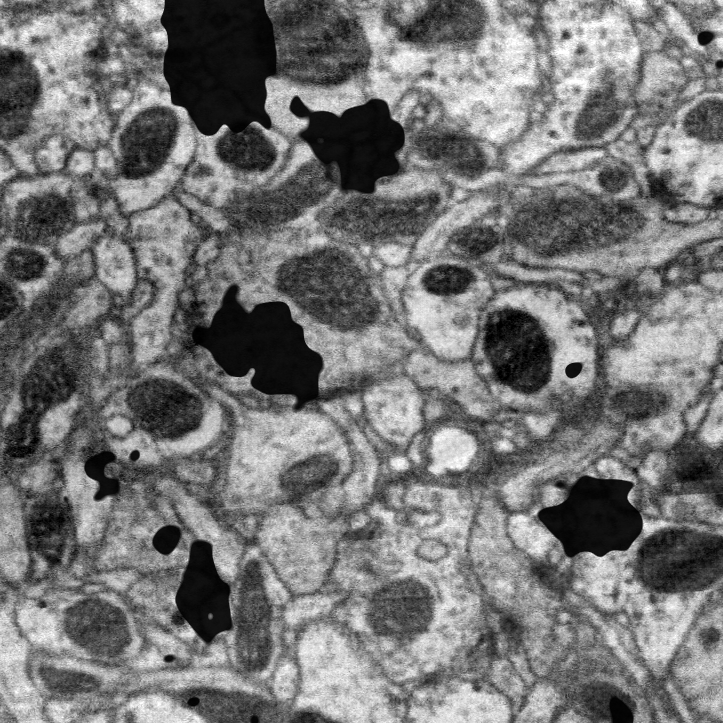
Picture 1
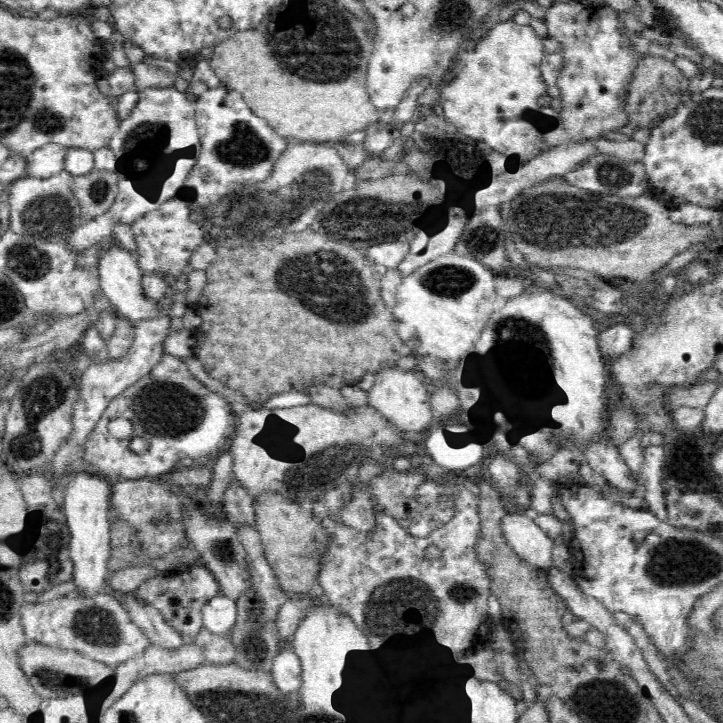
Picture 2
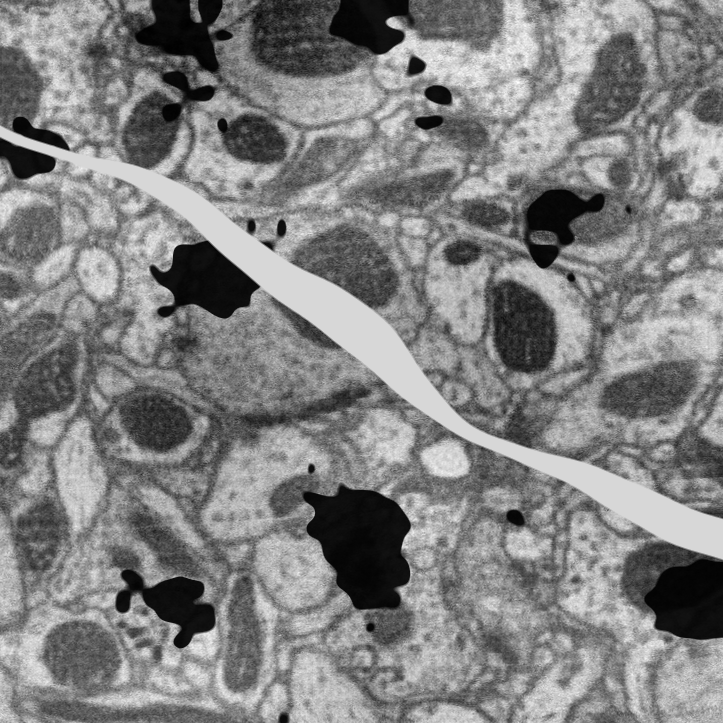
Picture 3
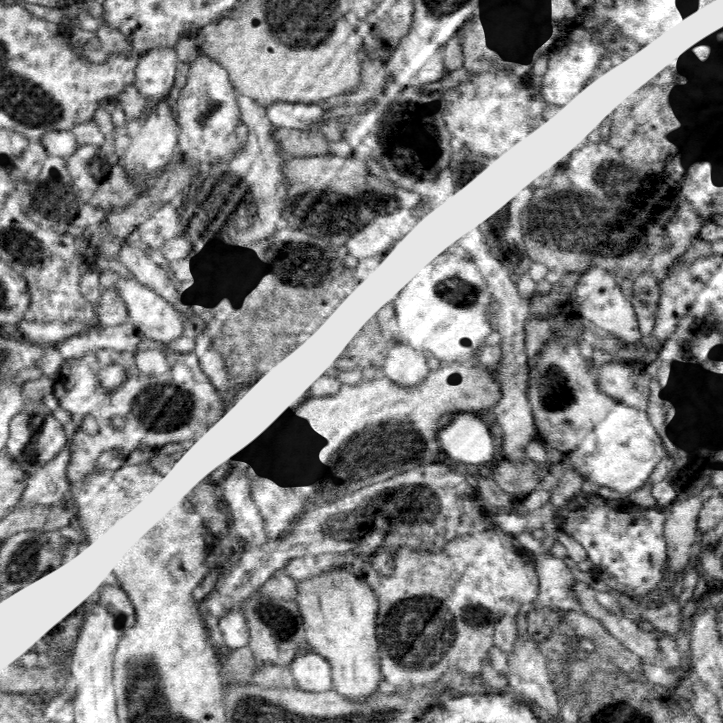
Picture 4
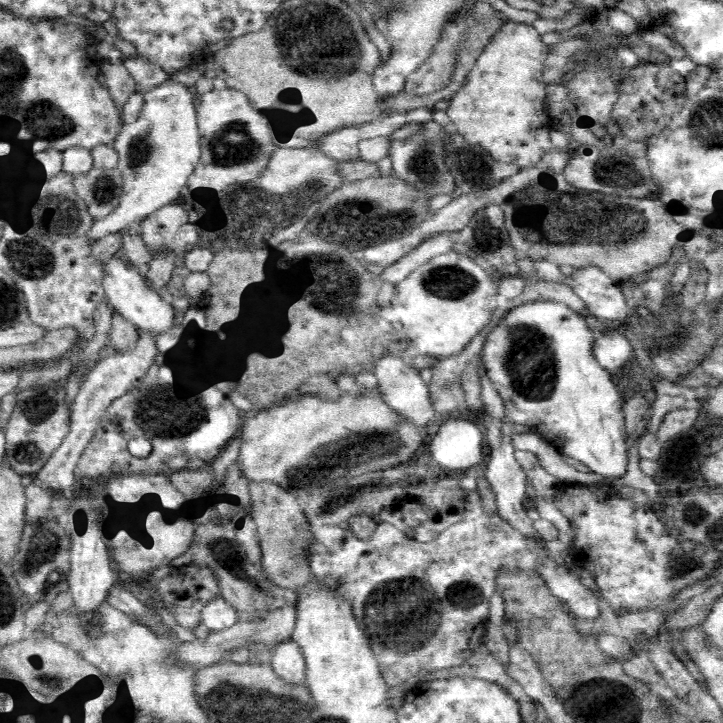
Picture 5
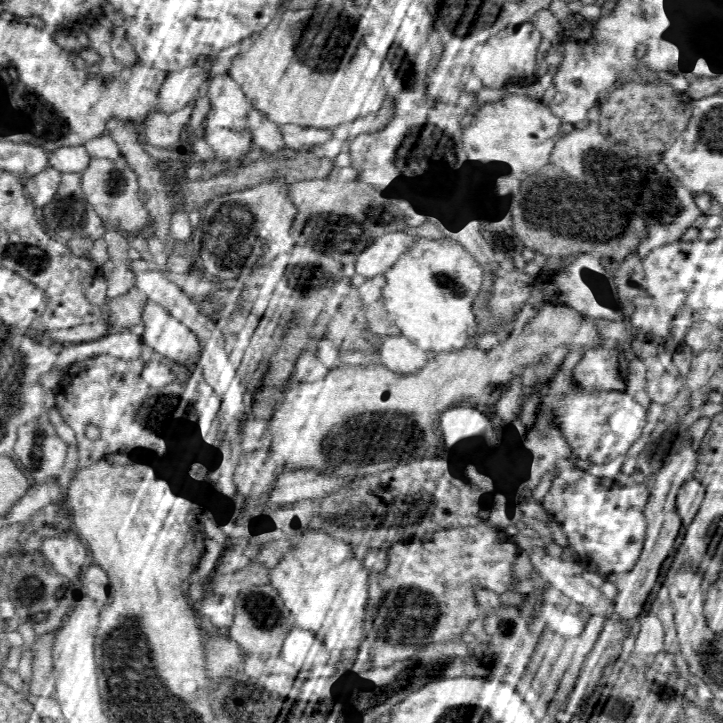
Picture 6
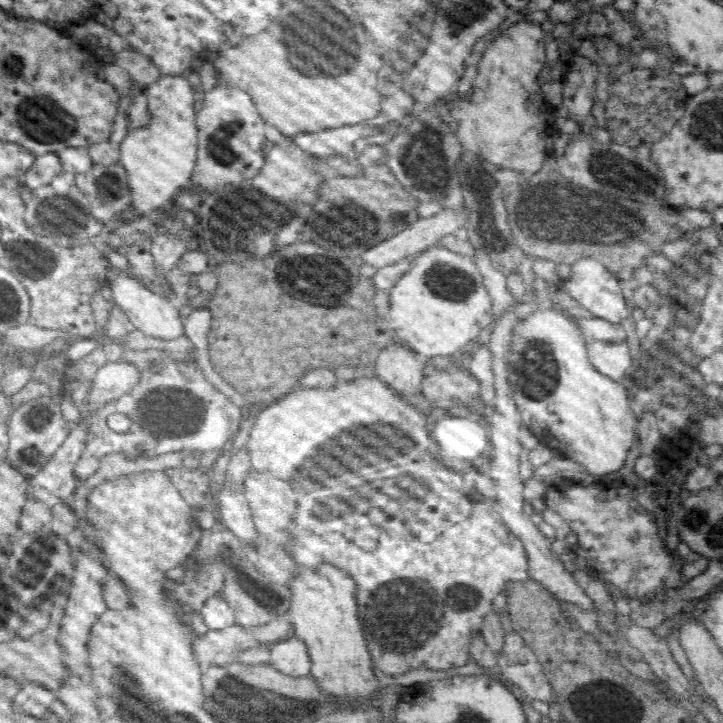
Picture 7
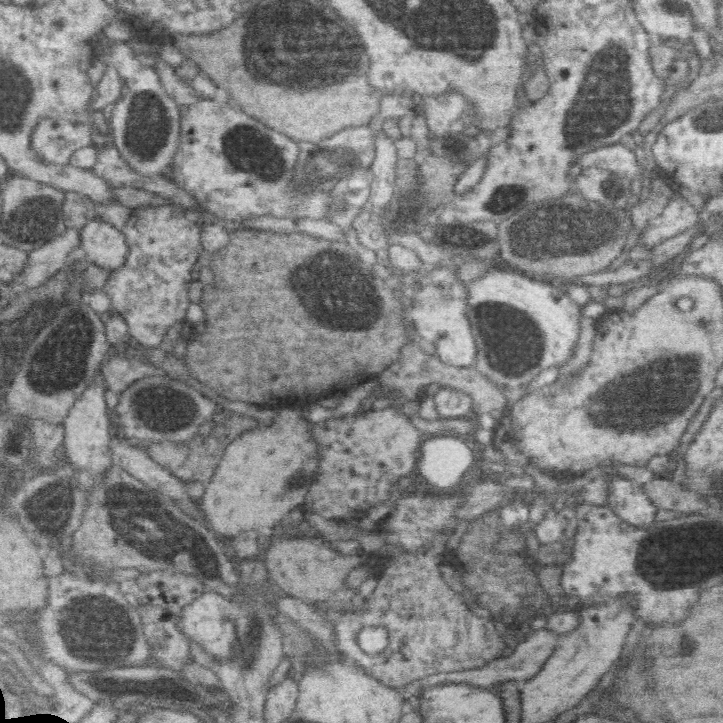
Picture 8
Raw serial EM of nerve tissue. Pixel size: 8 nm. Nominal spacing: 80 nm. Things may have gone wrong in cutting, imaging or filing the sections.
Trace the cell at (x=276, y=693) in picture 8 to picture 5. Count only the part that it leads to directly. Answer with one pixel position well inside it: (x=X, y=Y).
(x=287, y=659)

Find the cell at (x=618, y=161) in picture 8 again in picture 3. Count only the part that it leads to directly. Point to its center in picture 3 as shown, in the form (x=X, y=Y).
(x=616, y=144)

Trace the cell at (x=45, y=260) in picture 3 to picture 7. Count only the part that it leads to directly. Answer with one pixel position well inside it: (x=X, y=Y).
(x=159, y=158)

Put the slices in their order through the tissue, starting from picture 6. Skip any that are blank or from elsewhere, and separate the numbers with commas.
6, 4, 7, 5, 2, 1, 3, 8

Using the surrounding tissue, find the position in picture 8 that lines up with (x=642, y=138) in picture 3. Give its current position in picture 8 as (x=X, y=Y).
(x=634, y=151)

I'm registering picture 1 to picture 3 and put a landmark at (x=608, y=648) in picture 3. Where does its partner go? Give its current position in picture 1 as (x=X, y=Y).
(x=619, y=630)

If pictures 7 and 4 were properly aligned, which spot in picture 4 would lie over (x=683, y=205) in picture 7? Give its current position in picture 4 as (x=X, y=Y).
(x=692, y=216)

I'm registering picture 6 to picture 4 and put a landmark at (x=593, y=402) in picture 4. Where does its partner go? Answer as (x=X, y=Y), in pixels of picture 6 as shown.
(x=577, y=383)

